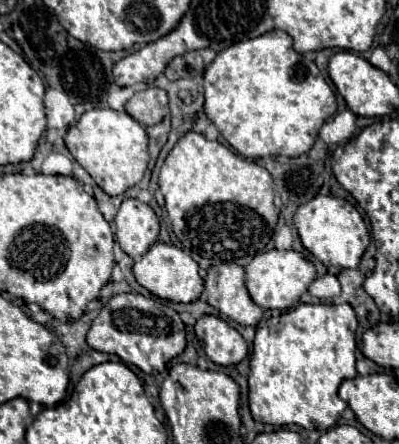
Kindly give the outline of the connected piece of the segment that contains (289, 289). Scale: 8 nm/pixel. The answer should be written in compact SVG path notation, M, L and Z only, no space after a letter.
M265 251L255 255L253 261L245 267L245 285L251 299L263 309L289 309L299 301L299 297L309 289L315 279L315 265L307 261L297 251Z

